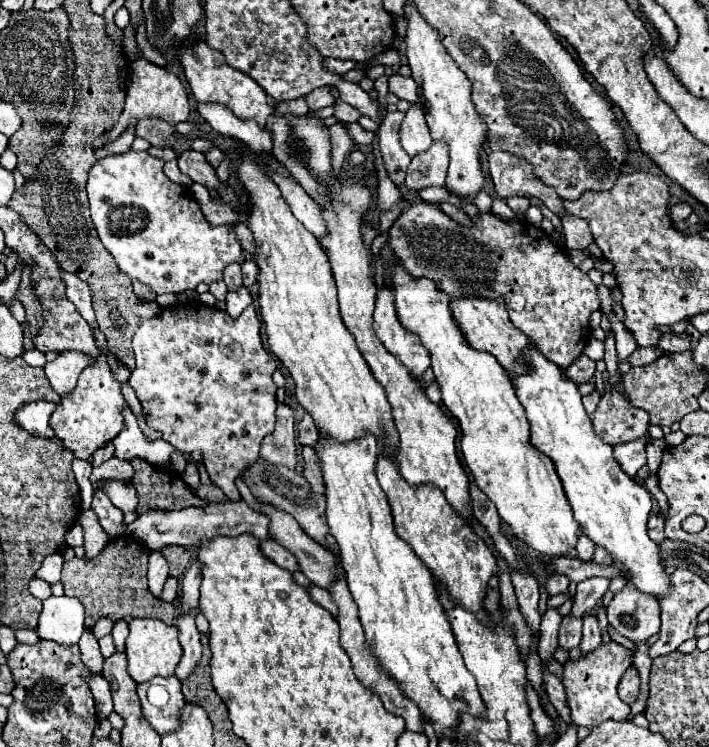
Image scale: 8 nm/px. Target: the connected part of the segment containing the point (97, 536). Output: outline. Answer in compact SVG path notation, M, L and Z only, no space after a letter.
M84 509L80 515L80 525L84 529L84 547L86 547L86 557L92 557L94 553L102 551L102 547L108 543L106 531L102 529L94 509Z

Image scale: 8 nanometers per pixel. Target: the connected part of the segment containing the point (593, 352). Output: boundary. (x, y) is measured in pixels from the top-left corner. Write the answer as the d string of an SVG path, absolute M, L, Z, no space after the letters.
M590 339L586 349L584 349L584 355L588 355L592 361L598 361L604 357L604 341L598 341L598 339Z

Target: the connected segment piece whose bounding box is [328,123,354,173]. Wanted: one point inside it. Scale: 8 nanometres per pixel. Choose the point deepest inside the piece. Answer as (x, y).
(341, 144)

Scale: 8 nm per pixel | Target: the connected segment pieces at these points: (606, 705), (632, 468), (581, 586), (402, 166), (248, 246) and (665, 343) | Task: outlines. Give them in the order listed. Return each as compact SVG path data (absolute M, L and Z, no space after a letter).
M608 643L600 645L596 651L592 651L588 657L580 657L578 661L568 661L564 665L564 689L568 695L568 705L572 711L572 721L582 727L596 727L598 723L606 719L622 721L630 715L630 705L626 705L618 693L616 687L624 675L624 671L630 667L632 657L630 649L618 645L618 643Z
M638 439L634 443L622 443L618 447L614 447L614 459L620 463L622 471L628 477L636 477L636 471L646 463L646 455L644 455L644 445L646 439Z
M592 577L592 579L578 583L575 598L573 598L574 604L569 616L581 618L590 613L602 601L604 593L608 591L608 585L610 585L608 577Z
M394 111L388 113L382 127L378 129L378 139L380 139L380 153L384 159L384 167L388 171L388 177L396 183L402 185L406 177L406 169L410 165L410 157L398 143L398 129L404 119L406 111Z
M238 223L238 225L234 225L234 231L236 231L236 235L238 235L238 239L240 239L240 243L242 243L242 249L246 251L246 255L256 255L256 241L254 241L254 235L252 235L252 231L246 227L246 223Z
M662 333L662 337L658 339L658 347L664 349L666 353L682 353L686 349L692 347L692 341L688 339L688 335L674 335L674 333Z

